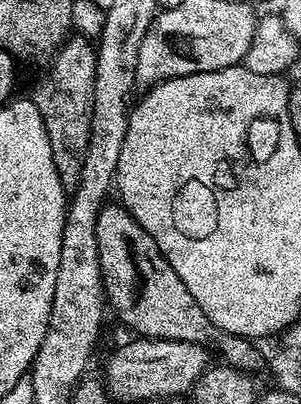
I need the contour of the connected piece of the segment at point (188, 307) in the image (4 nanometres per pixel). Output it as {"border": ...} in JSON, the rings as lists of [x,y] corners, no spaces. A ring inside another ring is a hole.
{"border":[[[119,202],[104,204],[101,214],[97,218],[97,246],[100,253],[119,252],[124,248],[127,251],[127,260],[131,263],[131,269],[127,277],[120,284],[115,284],[106,289],[105,296],[115,307],[119,320],[127,328],[132,328],[134,335],[149,340],[180,340],[181,342],[193,342],[202,348],[217,351],[223,355],[222,363],[229,368],[239,368],[243,372],[258,373],[258,368],[265,364],[265,356],[258,352],[256,341],[248,340],[246,336],[229,334],[221,330],[201,310],[197,298],[189,294],[185,282],[177,278],[177,270],[169,266],[165,254],[153,242],[151,235],[146,232],[127,213],[126,208]]]}

